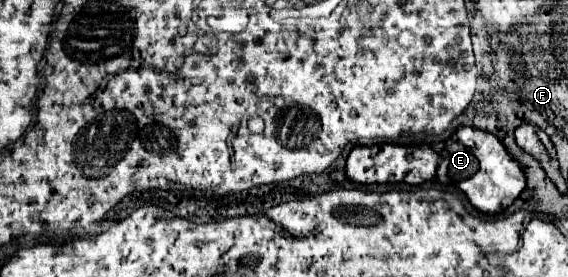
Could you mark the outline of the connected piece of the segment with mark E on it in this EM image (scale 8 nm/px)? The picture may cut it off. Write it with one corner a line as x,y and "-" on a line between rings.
459,127
451,139
447,139
441,145
431,145
425,149
411,149
405,145
371,145
371,147
355,147
349,157
347,157
347,177
355,183
363,183
363,185
371,185
371,183
401,183
407,181
409,185
421,185
421,183
453,183
457,185
467,199
471,201
473,207
477,207
483,213
501,213
503,209
507,209
517,197
519,193
525,189
527,179
525,179
525,171
521,167
521,163
517,163
505,149
505,145
489,131
481,131
475,127

